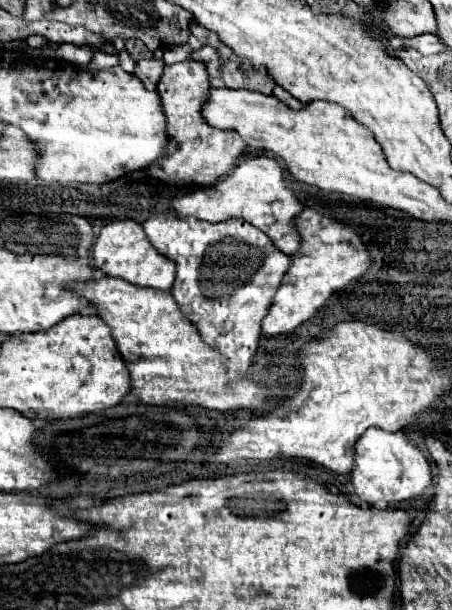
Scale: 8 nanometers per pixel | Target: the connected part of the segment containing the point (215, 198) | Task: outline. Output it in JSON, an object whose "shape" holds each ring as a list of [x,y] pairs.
{"shape":[[[246,158],[238,166],[218,178],[214,184],[204,186],[186,196],[172,200],[172,210],[178,218],[194,216],[204,222],[224,222],[228,218],[242,218],[262,230],[274,246],[284,254],[294,254],[298,250],[298,234],[294,234],[294,216],[304,208],[284,182],[284,168],[274,158]]]}

